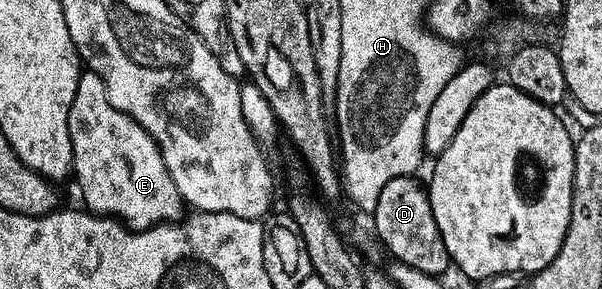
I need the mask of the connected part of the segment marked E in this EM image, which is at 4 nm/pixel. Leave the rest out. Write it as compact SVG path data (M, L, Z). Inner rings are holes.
M90 69L80 74L69 115L69 131L75 157L73 175L79 178L88 212L117 219L133 231L148 231L160 223L173 223L184 214L184 199L167 168L159 144L135 118L126 115L107 100L107 86L103 84L102 77Z

